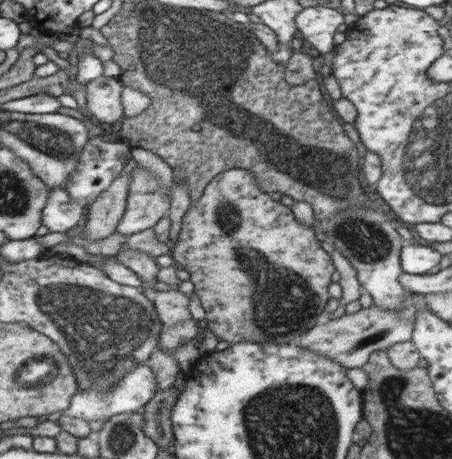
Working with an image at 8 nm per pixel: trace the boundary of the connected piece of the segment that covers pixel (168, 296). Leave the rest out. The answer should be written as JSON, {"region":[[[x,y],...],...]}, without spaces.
{"region":[[[172,290],[156,291],[152,302],[160,324],[166,327],[172,327],[178,322],[192,318],[188,309],[189,299],[183,293]]]}

